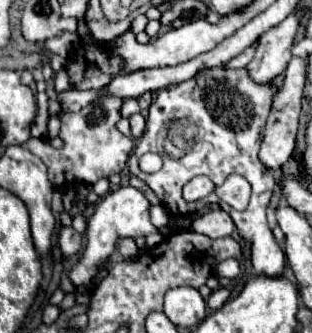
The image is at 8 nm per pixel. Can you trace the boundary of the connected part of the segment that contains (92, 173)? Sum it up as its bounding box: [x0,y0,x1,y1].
[26,98,133,214]

